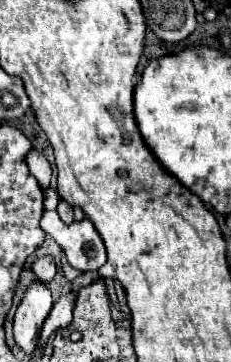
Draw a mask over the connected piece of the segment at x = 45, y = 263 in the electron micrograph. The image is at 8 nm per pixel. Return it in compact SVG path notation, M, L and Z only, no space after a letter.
M41 257L33 263L33 273L37 275L37 279L43 283L43 285L49 285L55 277L55 263L51 257Z

